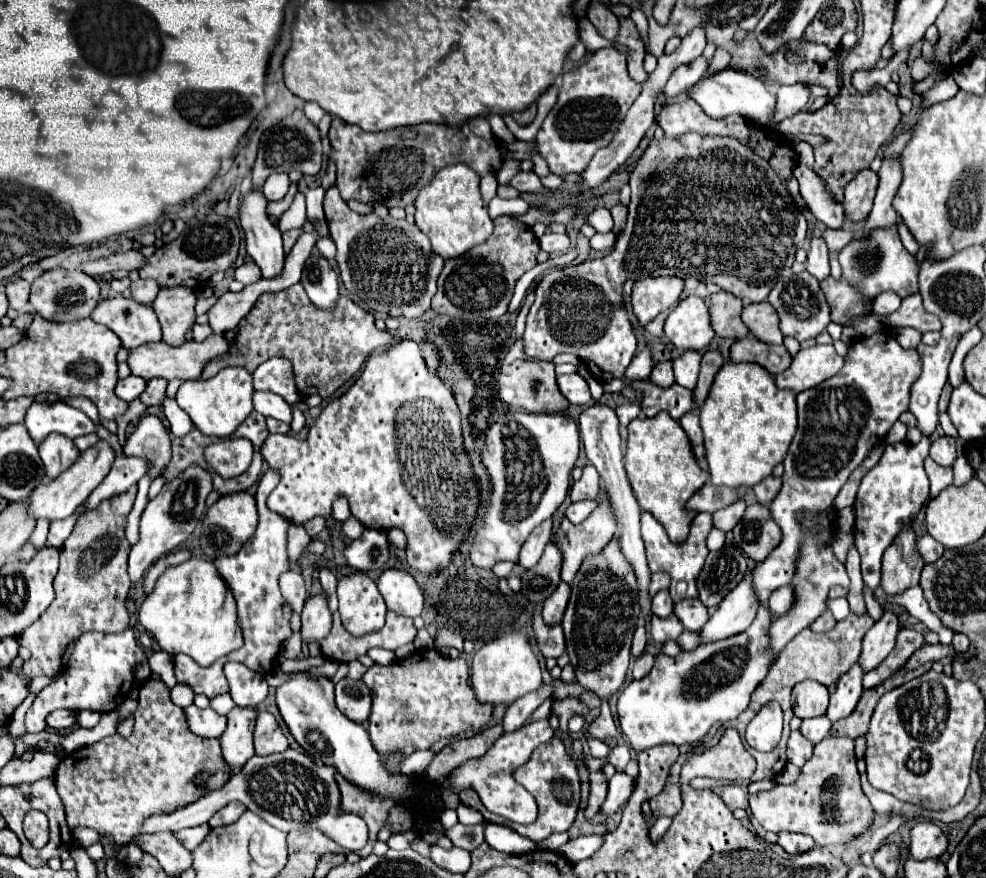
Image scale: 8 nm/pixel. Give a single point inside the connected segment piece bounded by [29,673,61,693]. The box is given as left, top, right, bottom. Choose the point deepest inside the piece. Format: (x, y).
(36, 685)

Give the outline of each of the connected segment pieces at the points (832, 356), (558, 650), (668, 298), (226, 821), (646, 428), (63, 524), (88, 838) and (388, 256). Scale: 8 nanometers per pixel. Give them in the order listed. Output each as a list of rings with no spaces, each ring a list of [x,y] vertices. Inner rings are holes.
[[[815,345],[809,349],[801,349],[793,357],[791,367],[775,375],[775,383],[779,389],[791,389],[795,393],[801,393],[837,375],[841,367],[843,359],[835,353],[833,345]]]
[[[533,615],[533,631],[537,637],[537,647],[545,657],[559,659],[565,653],[565,637],[561,625],[545,625],[541,615]]]
[[[647,277],[633,285],[633,311],[641,325],[647,325],[661,311],[671,309],[683,291],[679,277]]]
[[[229,803],[229,805],[225,805],[221,811],[217,811],[217,813],[211,817],[209,825],[211,825],[211,827],[231,825],[231,823],[235,823],[245,811],[247,811],[245,805],[241,805],[241,803]]]
[[[665,411],[651,419],[633,419],[629,423],[629,443],[625,459],[625,471],[641,509],[649,511],[665,527],[673,543],[685,541],[689,535],[689,525],[695,517],[695,513],[685,505],[689,497],[705,485],[709,473],[697,465],[695,455],[691,453],[689,439],[681,425],[673,421]]]
[[[75,515],[67,517],[67,519],[61,519],[61,521],[53,521],[51,523],[51,529],[49,529],[49,537],[47,537],[47,545],[51,547],[57,547],[61,549],[61,545],[65,543],[65,539],[71,535],[73,531],[73,525],[75,525]]]
[[[79,827],[79,829],[75,829],[75,837],[77,837],[85,847],[97,843],[97,831],[95,831],[95,829],[89,829],[89,827]]]
[[[337,185],[329,187],[325,193],[325,219],[329,225],[331,239],[337,245],[337,265],[343,285],[351,295],[355,295],[367,309],[377,311],[381,315],[389,317],[421,317],[431,309],[431,299],[437,293],[437,277],[443,269],[443,257],[433,253],[429,237],[417,229],[417,225],[407,223],[405,219],[393,219],[393,217],[379,217],[375,213],[359,215],[349,209],[349,205],[341,199]]]

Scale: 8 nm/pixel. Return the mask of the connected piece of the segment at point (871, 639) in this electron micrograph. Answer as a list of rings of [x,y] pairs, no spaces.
[[[885,611],[879,621],[865,633],[861,649],[861,665],[865,671],[875,669],[895,647],[895,637],[899,631],[899,617],[893,611]]]

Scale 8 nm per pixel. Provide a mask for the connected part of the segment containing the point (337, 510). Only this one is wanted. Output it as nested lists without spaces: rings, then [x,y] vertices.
[[[337,497],[337,501],[333,501],[333,517],[337,521],[345,521],[351,515],[349,511],[349,503],[345,501],[345,497]]]

